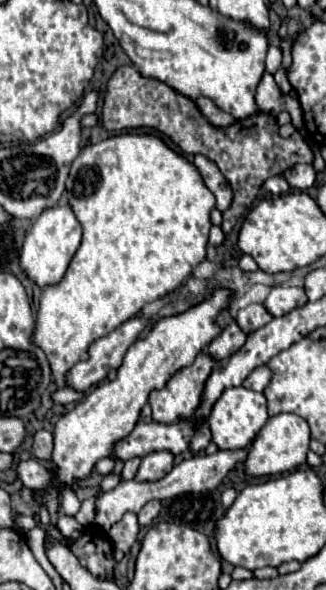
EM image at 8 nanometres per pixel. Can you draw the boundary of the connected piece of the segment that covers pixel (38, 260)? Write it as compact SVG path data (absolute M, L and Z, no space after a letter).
M69 205L51 207L37 217L31 231L27 233L19 255L19 265L23 273L39 287L57 285L57 281L61 281L61 277L65 275L71 257L79 249L79 243L81 243L81 225L75 219L71 207Z

